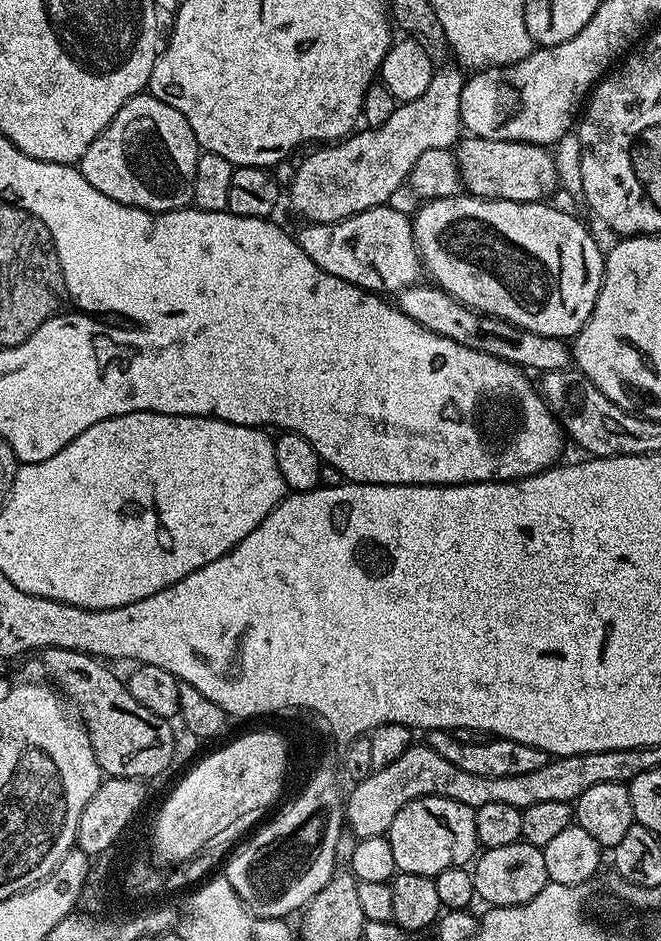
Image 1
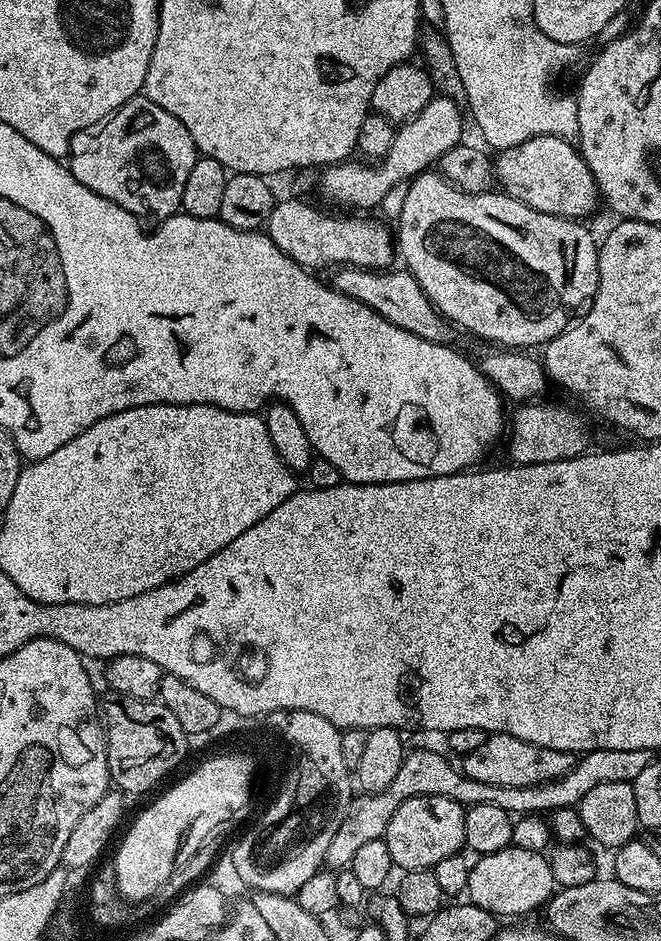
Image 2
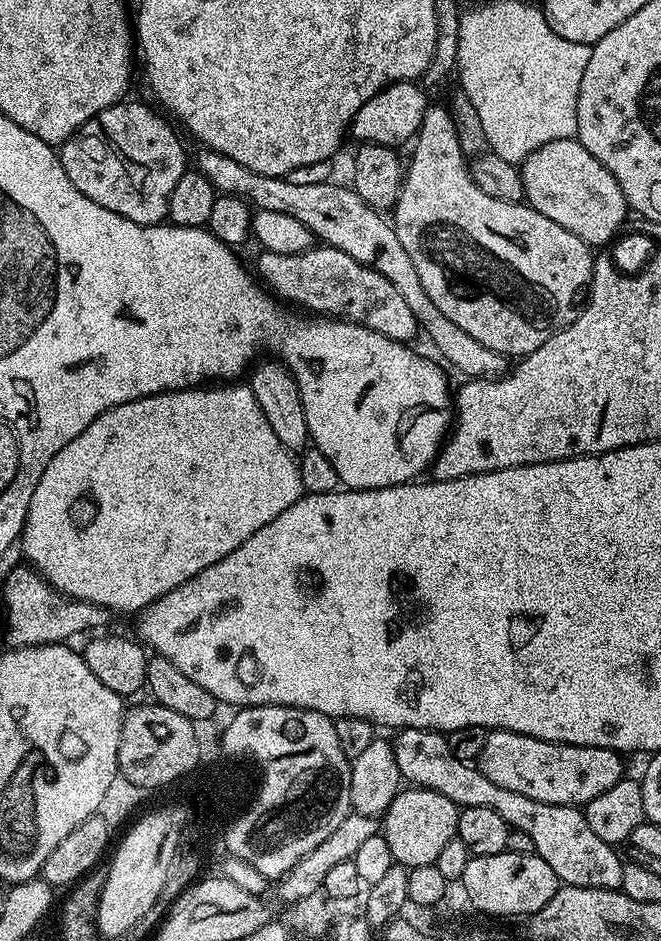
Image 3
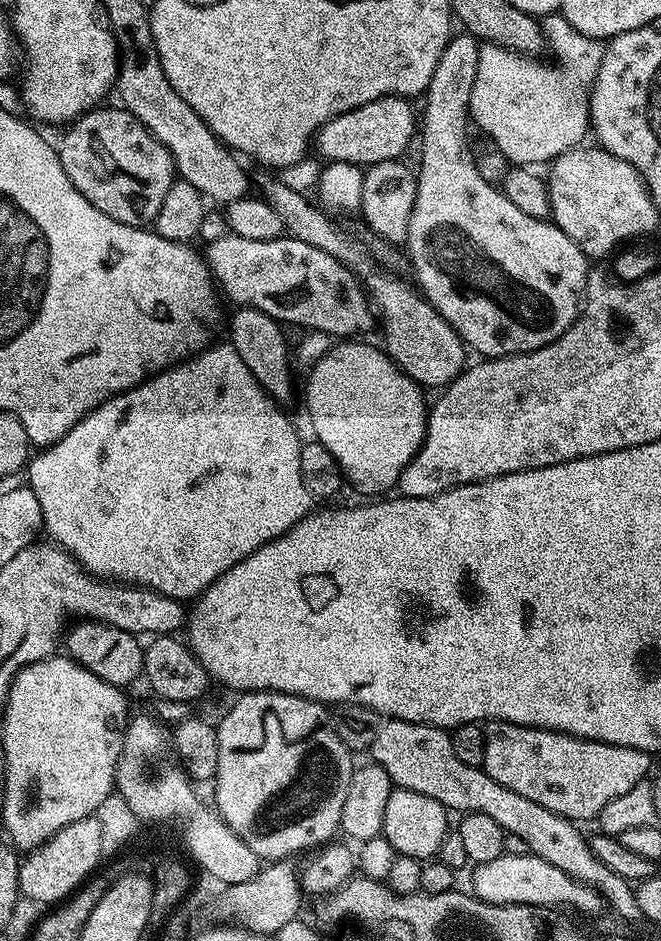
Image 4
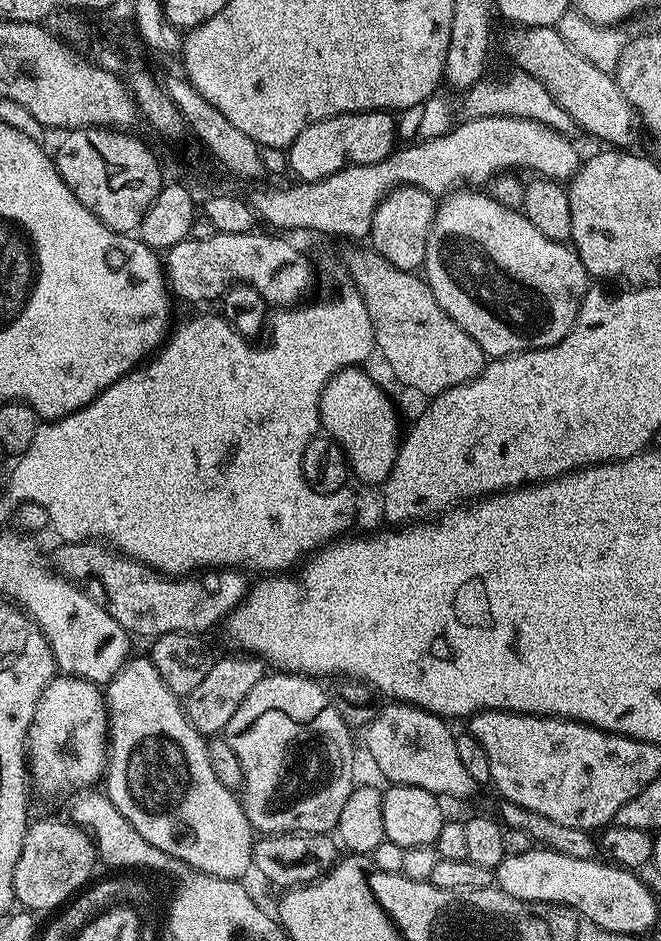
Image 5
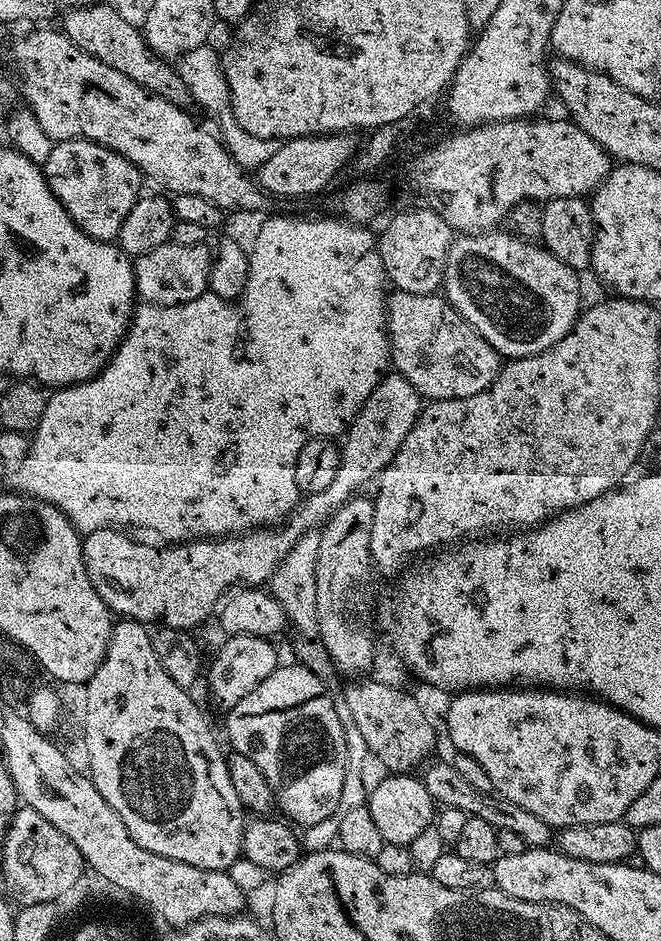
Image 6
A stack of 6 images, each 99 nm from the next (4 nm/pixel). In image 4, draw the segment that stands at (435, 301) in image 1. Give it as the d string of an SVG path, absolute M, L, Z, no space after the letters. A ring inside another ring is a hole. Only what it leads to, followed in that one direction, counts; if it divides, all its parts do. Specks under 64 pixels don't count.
M229 234L206 245L206 259L213 281L225 297L228 295L233 300L233 305L262 310L262 314L270 314L270 318L279 320L281 325L297 324L303 330L322 332L329 338L356 338L359 332L370 331L372 324L374 328L372 301L360 277L338 262L334 254L318 250L318 246L310 246L287 234L266 242Z

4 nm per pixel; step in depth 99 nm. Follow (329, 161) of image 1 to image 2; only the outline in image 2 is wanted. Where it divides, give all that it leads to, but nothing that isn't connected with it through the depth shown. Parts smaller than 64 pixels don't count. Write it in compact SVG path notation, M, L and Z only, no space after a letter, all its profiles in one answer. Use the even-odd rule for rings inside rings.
M436 94L425 108L418 113L413 120L403 121L396 128L396 137L387 151L384 159L375 161L374 163L366 163L360 160L341 161L337 165L329 165L323 169L318 180L319 191L322 190L323 196L342 206L354 206L356 210L364 210L360 208L376 207L400 182L415 179L428 167L431 167L442 154L446 154L446 150L450 150L453 146L461 143L465 139L464 136L464 116L461 105L454 103L450 98Z

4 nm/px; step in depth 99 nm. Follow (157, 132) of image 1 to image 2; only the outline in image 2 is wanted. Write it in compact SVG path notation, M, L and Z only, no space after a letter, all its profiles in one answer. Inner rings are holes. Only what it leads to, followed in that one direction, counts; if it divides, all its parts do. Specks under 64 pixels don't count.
M141 94L125 102L95 130L76 132L66 167L86 190L102 194L141 222L159 222L181 211L182 190L197 158L190 130Z

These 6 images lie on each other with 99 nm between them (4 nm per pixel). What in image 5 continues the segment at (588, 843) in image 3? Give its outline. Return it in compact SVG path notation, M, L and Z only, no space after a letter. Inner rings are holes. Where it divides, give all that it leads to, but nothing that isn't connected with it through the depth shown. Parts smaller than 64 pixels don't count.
M388 704L381 707L364 732L364 745L375 757L387 783L418 786L446 798L466 798L478 790L476 780L459 759L455 733L443 717L412 704Z

